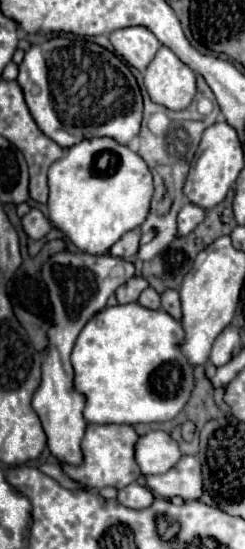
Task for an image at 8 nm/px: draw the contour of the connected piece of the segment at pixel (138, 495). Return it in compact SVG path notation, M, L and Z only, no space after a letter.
M133 482L121 490L117 490L117 500L127 506L127 508L135 508L135 510L141 510L141 508L147 508L151 502L153 502L153 494L149 488Z

